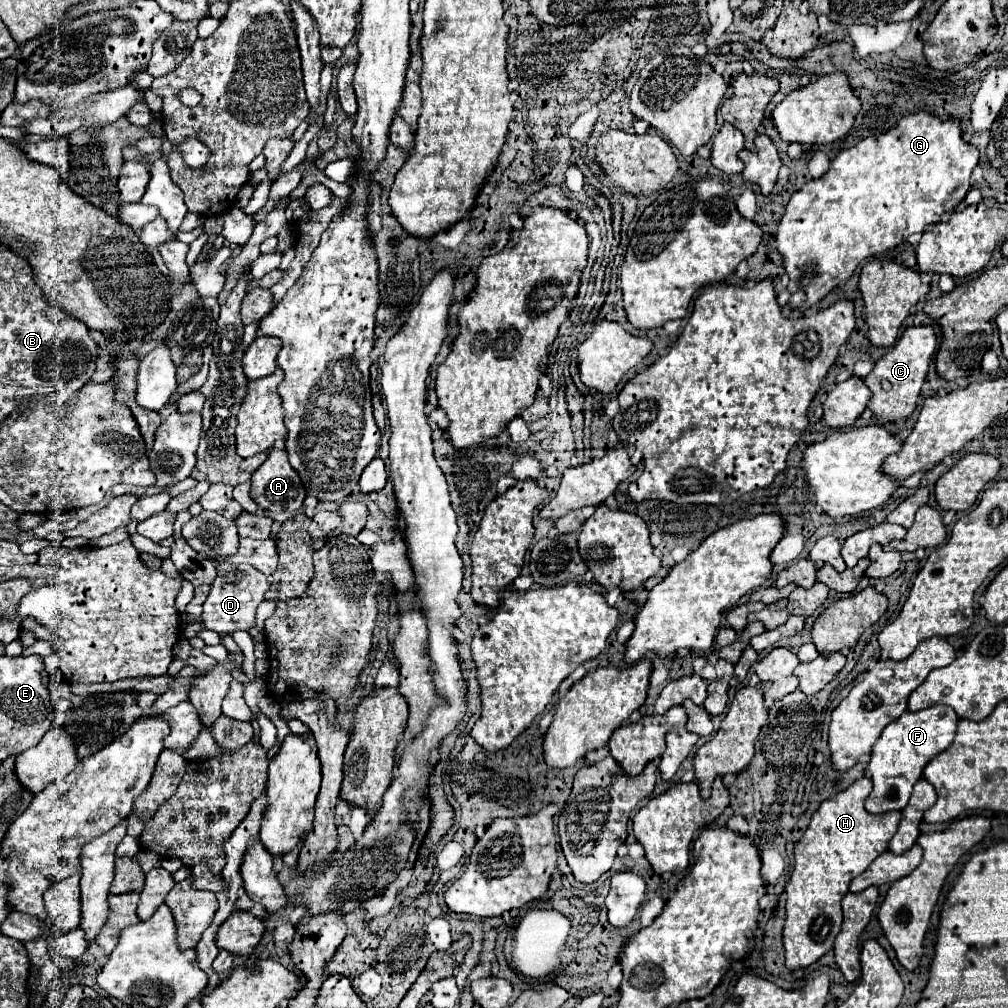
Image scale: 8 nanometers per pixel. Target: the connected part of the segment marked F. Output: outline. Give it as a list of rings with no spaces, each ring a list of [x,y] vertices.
[[[933,705],[929,709],[915,711],[915,713],[907,711],[897,721],[889,723],[871,751],[869,771],[873,779],[873,791],[867,797],[865,809],[873,815],[905,809],[913,785],[923,777],[925,765],[953,743],[957,721],[959,717],[951,707]]]

